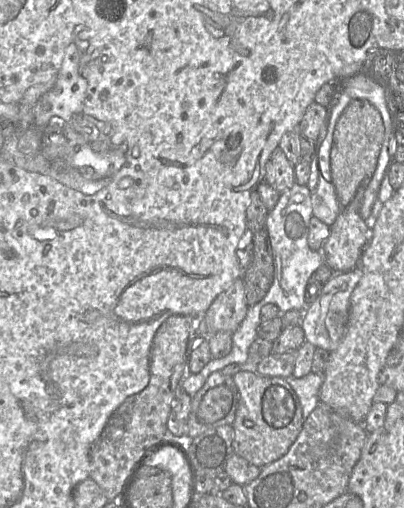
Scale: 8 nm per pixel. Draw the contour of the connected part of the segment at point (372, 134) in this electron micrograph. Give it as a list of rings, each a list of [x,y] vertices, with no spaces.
[[[364,99],[352,100],[336,124],[330,168],[340,212],[321,249],[324,263],[334,273],[348,272],[359,266],[362,252],[370,240],[370,223],[361,217],[360,209],[365,190],[376,170],[383,135],[380,113]]]

